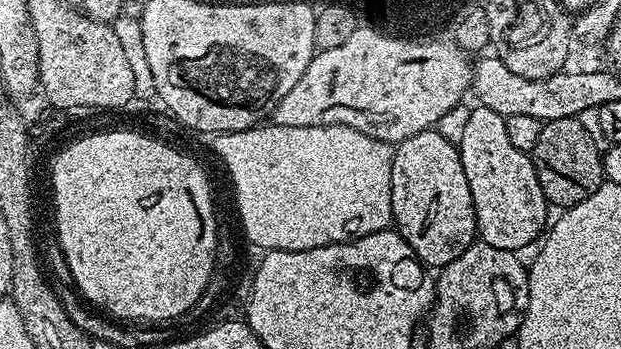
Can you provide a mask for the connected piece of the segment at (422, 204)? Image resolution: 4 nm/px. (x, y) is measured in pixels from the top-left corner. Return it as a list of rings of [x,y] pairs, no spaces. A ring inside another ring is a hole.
[[[427,129],[425,133],[399,142],[392,154],[392,220],[417,259],[428,267],[454,263],[454,259],[469,249],[478,237],[474,199],[470,195],[470,183],[466,183],[466,171],[462,171],[460,150],[436,132],[440,131]]]

